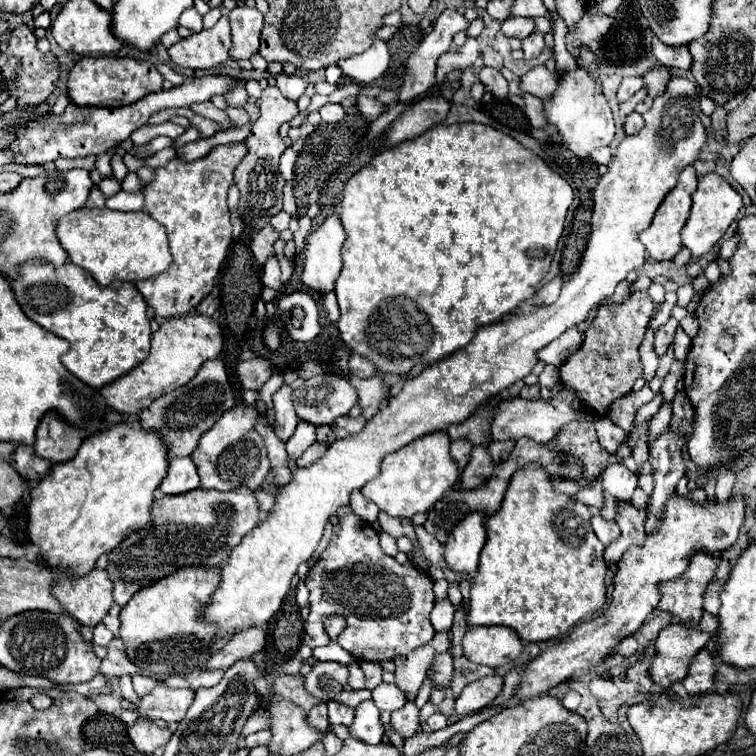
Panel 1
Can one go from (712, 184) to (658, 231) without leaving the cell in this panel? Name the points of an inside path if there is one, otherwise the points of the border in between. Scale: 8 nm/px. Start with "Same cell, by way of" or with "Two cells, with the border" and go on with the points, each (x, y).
Two cells, with the border (683, 247), (681, 232), (690, 214), (690, 209), (692, 206), (691, 196), (692, 193), (694, 193), (694, 191), (697, 189), (699, 177)

